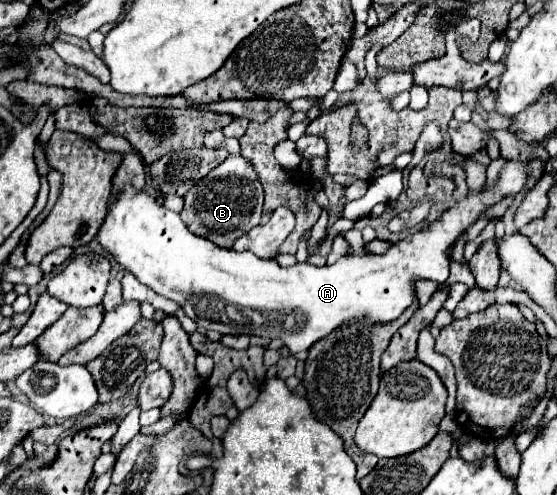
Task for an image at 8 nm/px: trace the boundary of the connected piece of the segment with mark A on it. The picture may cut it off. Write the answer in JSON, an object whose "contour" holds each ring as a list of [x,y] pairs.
{"contour":[[[510,161],[492,189],[486,187],[478,195],[470,193],[464,201],[446,211],[436,223],[426,227],[422,233],[408,235],[406,239],[398,241],[388,253],[372,257],[342,257],[334,265],[324,267],[316,267],[310,263],[280,267],[276,261],[260,259],[252,251],[218,247],[210,239],[202,239],[190,233],[188,227],[182,223],[180,215],[168,211],[166,207],[160,207],[146,191],[138,191],[134,187],[124,187],[120,197],[108,205],[108,215],[98,231],[98,241],[104,251],[110,253],[124,269],[132,271],[140,283],[152,287],[158,295],[176,301],[186,311],[186,315],[198,323],[198,327],[214,329],[222,335],[260,335],[266,339],[280,339],[292,353],[298,353],[308,351],[312,343],[316,343],[336,327],[350,325],[354,319],[364,319],[368,323],[388,323],[398,319],[414,299],[416,279],[429,279],[436,283],[448,281],[446,249],[454,245],[456,237],[464,229],[468,229],[488,205],[494,205],[506,195],[518,193],[524,187],[524,181],[524,163]]]}

